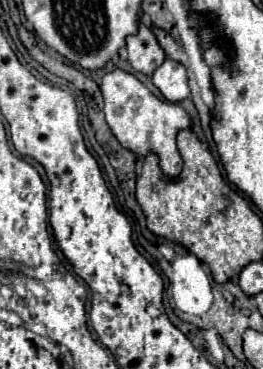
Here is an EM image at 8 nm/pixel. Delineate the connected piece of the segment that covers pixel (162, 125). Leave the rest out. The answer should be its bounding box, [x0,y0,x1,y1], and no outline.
[100,70,192,178]

